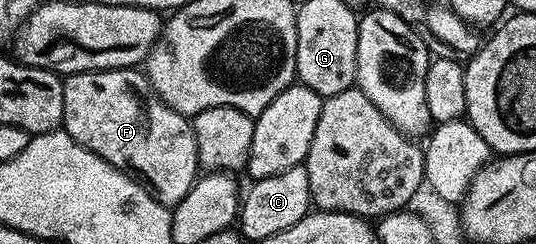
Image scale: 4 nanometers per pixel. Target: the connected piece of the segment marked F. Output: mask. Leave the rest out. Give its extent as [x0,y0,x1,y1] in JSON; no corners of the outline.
[63,67,199,206]

